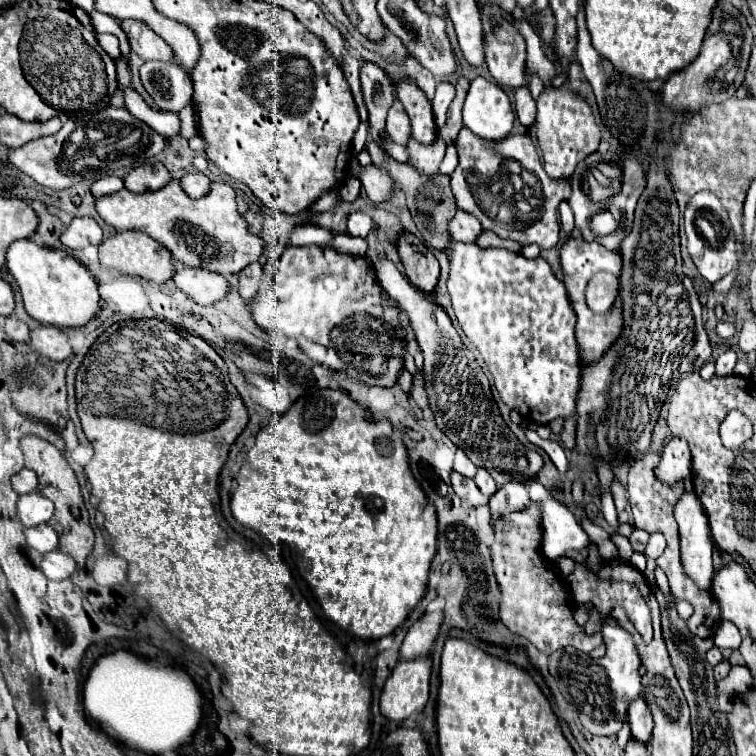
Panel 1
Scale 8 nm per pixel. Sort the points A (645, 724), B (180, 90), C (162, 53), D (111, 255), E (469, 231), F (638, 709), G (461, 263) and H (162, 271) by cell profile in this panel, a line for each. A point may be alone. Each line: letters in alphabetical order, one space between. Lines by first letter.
A F
B
C
D H
E
G

